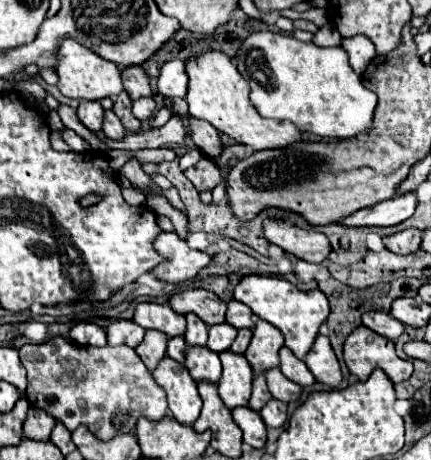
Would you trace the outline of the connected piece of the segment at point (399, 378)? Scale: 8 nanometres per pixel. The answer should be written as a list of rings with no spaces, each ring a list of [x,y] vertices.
[[[367,326],[355,328],[345,340],[345,364],[359,380],[367,380],[373,368],[383,368],[393,384],[407,380],[413,374],[413,362],[403,360],[395,352],[395,344]]]

